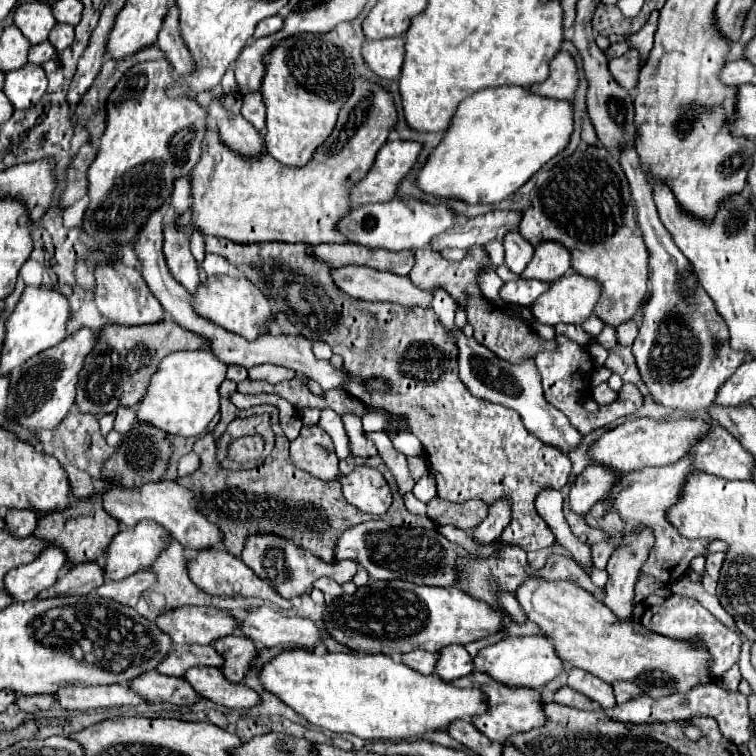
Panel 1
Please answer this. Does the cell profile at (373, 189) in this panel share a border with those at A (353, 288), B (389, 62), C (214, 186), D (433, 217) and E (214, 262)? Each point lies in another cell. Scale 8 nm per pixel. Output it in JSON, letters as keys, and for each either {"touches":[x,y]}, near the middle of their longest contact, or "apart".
{"A":"apart","B":"apart","C":{"touches":[366,174]},"D":{"touches":[374,202]},"E":"apart"}

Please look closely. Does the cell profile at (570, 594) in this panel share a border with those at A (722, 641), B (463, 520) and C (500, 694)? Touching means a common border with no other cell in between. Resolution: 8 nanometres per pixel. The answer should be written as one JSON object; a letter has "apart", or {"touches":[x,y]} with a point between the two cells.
{"A":{"touches":[662,634]},"B":"apart","C":"apart"}

